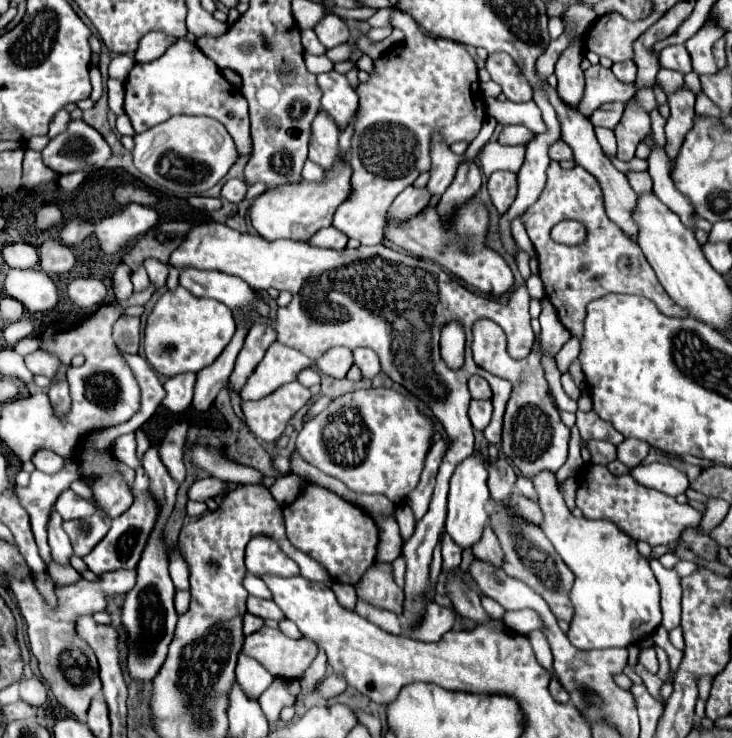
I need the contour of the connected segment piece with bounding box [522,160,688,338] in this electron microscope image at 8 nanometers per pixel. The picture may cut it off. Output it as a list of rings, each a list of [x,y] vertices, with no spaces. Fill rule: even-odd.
[[[552,160],[548,168],[546,188],[536,204],[522,214],[522,222],[538,254],[540,278],[544,282],[546,298],[554,304],[558,318],[564,322],[572,336],[580,338],[584,332],[586,304],[610,292],[646,296],[666,316],[682,318],[688,314],[686,308],[680,308],[664,292],[664,288],[660,288],[660,282],[656,280],[656,274],[652,272],[652,266],[648,264],[640,246],[632,238],[628,238],[616,224],[612,224],[612,220],[608,220],[600,184],[596,184],[596,178],[590,172],[584,172],[584,168],[574,166],[570,170],[562,170],[560,164]],[[566,218],[578,220],[586,226],[588,236],[582,246],[564,246],[556,244],[550,238],[550,228],[556,224],[556,220]]]

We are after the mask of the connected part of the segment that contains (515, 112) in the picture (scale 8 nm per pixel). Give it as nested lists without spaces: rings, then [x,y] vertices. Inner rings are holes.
[[[486,98],[486,104],[488,104],[488,114],[496,118],[500,124],[522,124],[532,132],[544,132],[540,108],[536,106],[534,100],[524,104],[514,104],[508,100],[500,102],[496,98]]]

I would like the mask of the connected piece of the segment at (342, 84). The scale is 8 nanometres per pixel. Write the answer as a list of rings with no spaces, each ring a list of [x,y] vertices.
[[[326,72],[318,76],[318,86],[322,90],[322,110],[336,122],[340,132],[354,120],[358,110],[358,96],[348,84],[344,74]]]

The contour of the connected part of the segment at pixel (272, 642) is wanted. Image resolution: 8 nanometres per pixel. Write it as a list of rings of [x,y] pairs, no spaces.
[[[260,628],[246,636],[242,654],[258,660],[272,676],[284,680],[300,678],[316,658],[316,644],[308,638],[292,640],[278,628]]]

